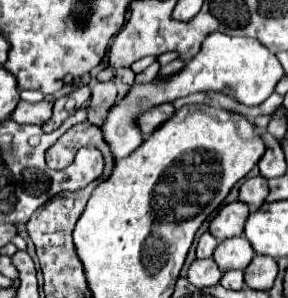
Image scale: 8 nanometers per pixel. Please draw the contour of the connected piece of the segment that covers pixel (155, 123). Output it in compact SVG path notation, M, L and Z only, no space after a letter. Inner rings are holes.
M173 103L167 105L159 105L159 109L151 109L151 113L143 113L143 117L139 117L139 127L143 129L143 137L151 137L151 133L155 129L159 129L169 117L173 117L175 107Z

